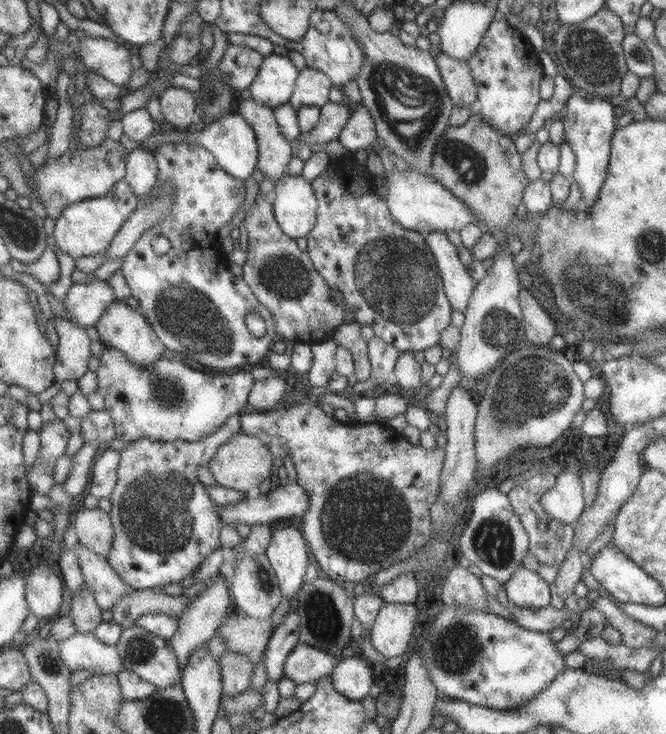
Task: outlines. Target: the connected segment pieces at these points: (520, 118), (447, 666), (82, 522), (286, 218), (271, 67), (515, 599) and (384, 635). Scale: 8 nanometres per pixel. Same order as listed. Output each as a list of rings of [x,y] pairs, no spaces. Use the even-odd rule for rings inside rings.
[[[497,16],[489,26],[476,54],[467,60],[477,83],[477,111],[500,134],[511,136],[533,117],[540,99],[540,80],[545,76],[539,54],[527,37]]]
[[[445,604],[424,633],[424,638],[422,656],[426,660],[426,666],[430,668],[436,691],[470,705],[481,705],[493,710],[522,707],[536,695],[540,695],[546,687],[550,687],[550,683],[567,670],[565,655],[558,654],[557,642],[550,638],[549,633],[528,630],[493,611],[483,612],[473,608],[465,610],[461,606],[450,608]]]
[[[83,508],[76,516],[72,534],[90,550],[109,557],[112,554],[117,530],[111,513]]]
[[[287,175],[277,182],[276,217],[285,234],[307,238],[319,222],[320,200],[313,182],[304,176]]]
[[[271,54],[251,88],[252,98],[277,109],[288,104],[296,92],[301,70],[289,56]]]
[[[521,566],[512,578],[503,584],[509,604],[522,609],[544,608],[550,605],[550,585],[536,571]]]
[[[416,604],[386,605],[373,630],[373,646],[387,659],[402,657],[414,641],[414,630],[419,628],[420,610]]]

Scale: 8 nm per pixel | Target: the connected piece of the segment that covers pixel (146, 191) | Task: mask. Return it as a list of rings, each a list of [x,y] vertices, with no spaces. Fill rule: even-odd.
[[[140,146],[129,154],[128,176],[134,193],[144,199],[154,193],[160,179],[160,166],[157,153],[149,152],[148,147]]]

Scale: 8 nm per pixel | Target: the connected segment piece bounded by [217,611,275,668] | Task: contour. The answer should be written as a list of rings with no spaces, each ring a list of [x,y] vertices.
[[[238,611],[225,618],[225,623],[217,632],[226,641],[227,652],[236,652],[240,656],[248,656],[256,665],[267,655],[270,641],[275,633],[272,619],[261,620],[249,614],[242,617]]]

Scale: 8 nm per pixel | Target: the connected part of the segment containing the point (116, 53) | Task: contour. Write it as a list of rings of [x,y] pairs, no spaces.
[[[86,36],[80,40],[82,61],[124,88],[133,80],[135,68],[132,66],[132,54],[135,50],[110,38]]]

